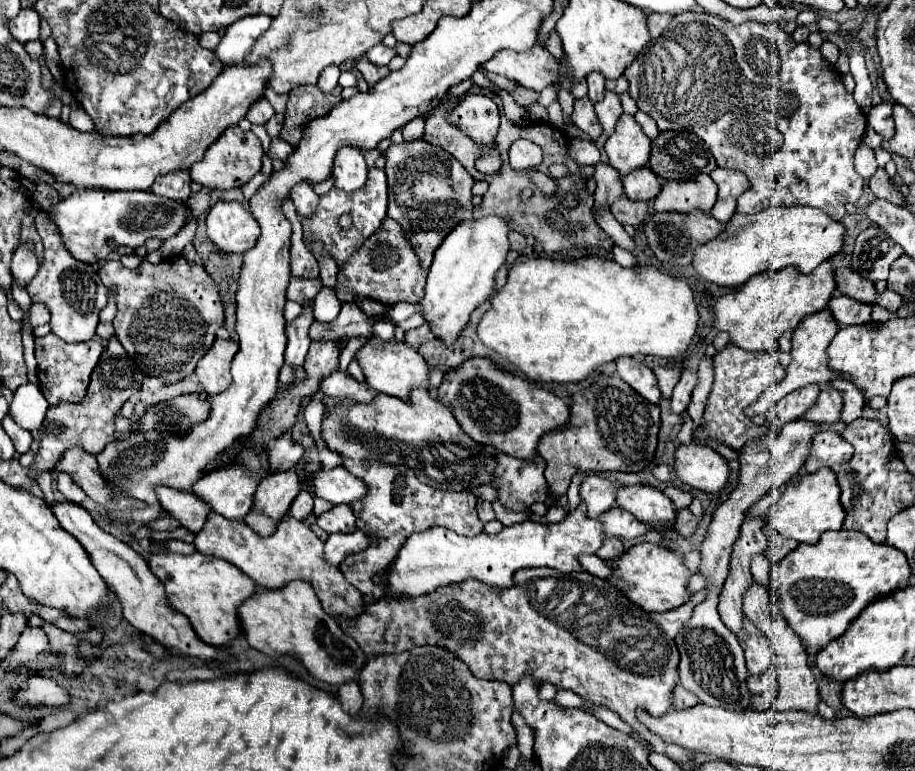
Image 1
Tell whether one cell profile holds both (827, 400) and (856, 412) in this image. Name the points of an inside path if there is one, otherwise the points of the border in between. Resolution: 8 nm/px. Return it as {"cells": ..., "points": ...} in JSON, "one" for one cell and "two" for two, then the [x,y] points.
{"cells":"two","points":[[829,382],[829,384],[832,387],[835,387],[839,392],[841,392],[841,394],[843,394],[843,411],[841,412],[840,419]]}

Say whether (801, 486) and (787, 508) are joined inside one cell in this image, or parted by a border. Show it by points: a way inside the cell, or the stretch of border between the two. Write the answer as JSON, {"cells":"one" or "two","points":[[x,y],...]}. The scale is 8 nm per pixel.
{"cells":"one","points":[[790,510]]}

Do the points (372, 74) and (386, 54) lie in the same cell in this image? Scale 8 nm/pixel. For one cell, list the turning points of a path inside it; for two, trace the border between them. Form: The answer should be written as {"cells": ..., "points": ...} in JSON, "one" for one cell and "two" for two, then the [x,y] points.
{"cells":"two","points":[[365,56],[367,57],[367,60],[370,60],[372,63],[374,63],[374,65],[377,65],[378,67],[386,67]]}

